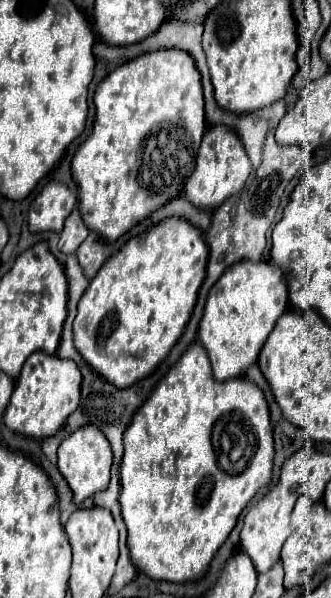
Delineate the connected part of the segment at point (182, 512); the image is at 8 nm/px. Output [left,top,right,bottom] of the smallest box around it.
[120,342,274,582]

